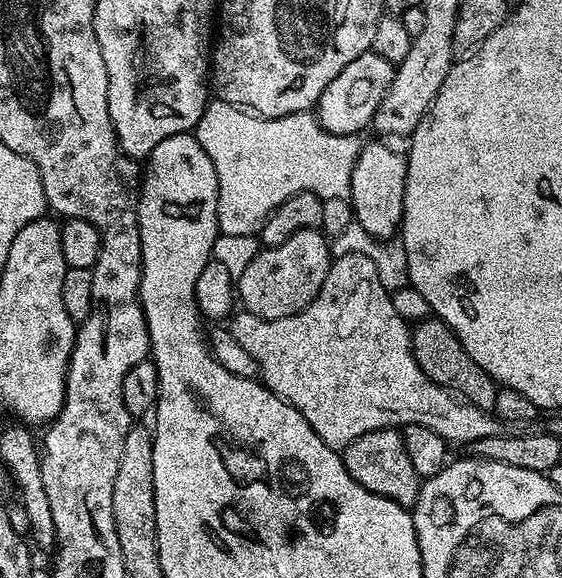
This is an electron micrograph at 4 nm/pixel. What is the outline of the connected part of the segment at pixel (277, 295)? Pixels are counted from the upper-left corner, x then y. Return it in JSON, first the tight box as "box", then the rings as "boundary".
{"box":[236,230,332,319],"boundary":[[[321,230],[292,233],[288,241],[275,247],[263,246],[256,257],[236,277],[236,295],[241,306],[261,319],[279,319],[303,311],[320,293],[332,262],[330,244]]]}

